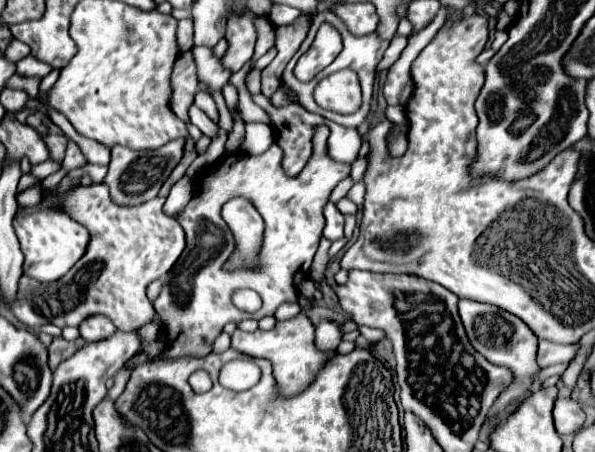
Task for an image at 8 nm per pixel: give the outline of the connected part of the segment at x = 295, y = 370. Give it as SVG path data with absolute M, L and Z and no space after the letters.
M300 313L298 317L284 321L284 323L276 323L274 329L270 331L254 331L254 333L244 333L240 329L236 329L232 333L232 345L236 351L250 355L250 357L264 357L272 361L274 367L274 377L276 377L276 387L282 395L292 397L298 395L302 389L306 389L306 385L310 385L312 377L316 377L316 371L320 365L324 365L334 351L330 353L322 353L314 347L314 325L310 323L310 319Z

